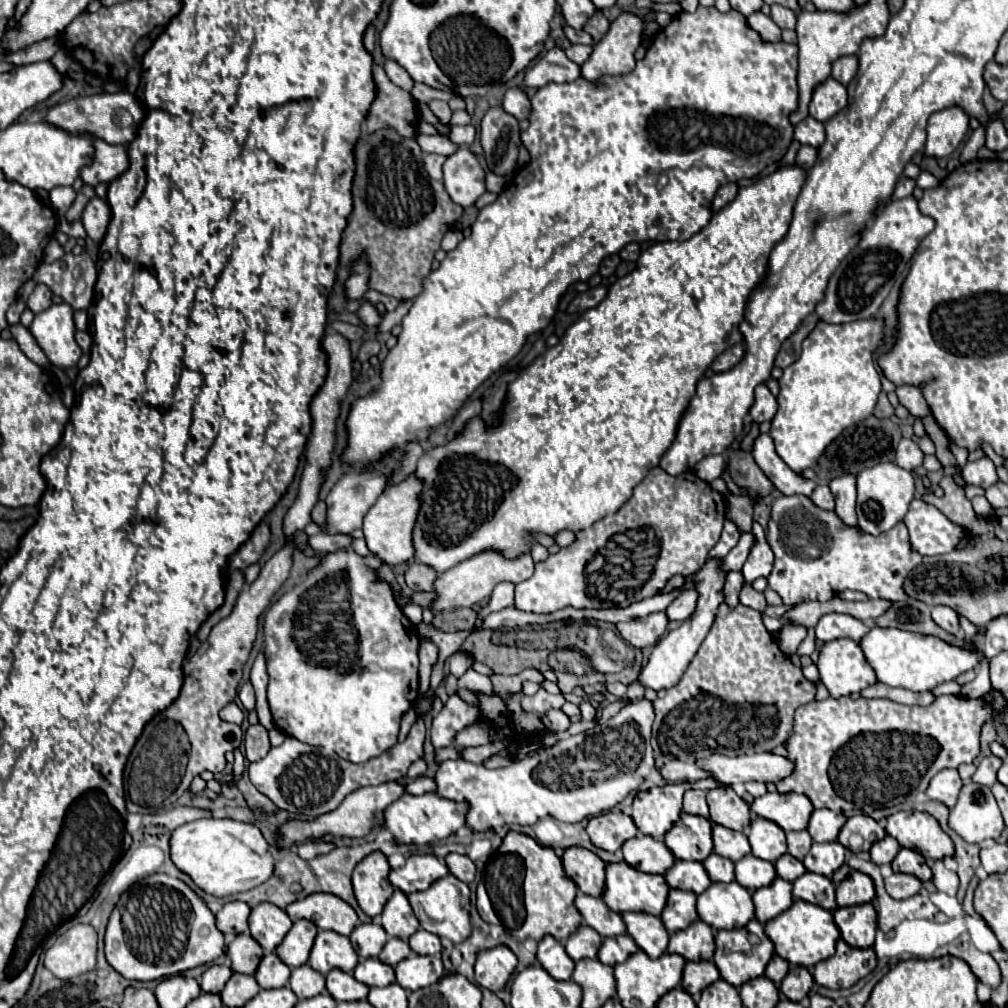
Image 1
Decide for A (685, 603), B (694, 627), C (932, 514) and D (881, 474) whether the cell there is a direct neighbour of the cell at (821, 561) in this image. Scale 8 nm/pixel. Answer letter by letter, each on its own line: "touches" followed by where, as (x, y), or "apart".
A: apart
B: apart
C: touches (909, 542)
D: touches (879, 533)

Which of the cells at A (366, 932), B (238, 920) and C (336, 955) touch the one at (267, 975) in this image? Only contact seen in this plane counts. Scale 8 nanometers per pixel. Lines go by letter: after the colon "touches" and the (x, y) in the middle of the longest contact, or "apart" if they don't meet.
A: apart
B: apart
C: apart

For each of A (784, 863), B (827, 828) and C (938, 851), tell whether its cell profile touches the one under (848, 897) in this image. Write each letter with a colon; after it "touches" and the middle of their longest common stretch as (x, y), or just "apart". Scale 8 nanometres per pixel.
A: apart
B: apart
C: apart

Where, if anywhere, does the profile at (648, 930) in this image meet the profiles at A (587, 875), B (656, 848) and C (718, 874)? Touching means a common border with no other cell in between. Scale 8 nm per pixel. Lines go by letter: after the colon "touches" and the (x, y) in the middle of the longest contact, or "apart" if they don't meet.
A: apart
B: apart
C: apart

